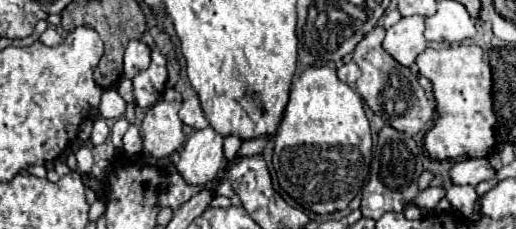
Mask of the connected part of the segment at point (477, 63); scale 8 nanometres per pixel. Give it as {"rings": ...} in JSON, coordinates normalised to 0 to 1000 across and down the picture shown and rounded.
{"rings":[[[880,197],[872,214],[826,205],[806,284],[814,328],[841,362],[845,485],[853,493],[841,555],[822,598],[822,642],[837,694],[888,694],[888,686],[946,686],[957,659],[957,537],[953,476],[953,310],[934,249],[926,197]]]}

